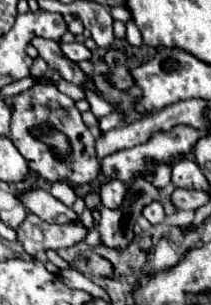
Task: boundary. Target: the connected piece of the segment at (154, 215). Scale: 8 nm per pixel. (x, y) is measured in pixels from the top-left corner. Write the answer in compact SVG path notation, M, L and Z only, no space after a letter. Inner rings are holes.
M153 201L153 203L149 203L145 209L143 209L143 217L149 221L149 223L161 223L163 219L165 219L165 211L163 211L163 207L161 207L161 203L159 201Z

